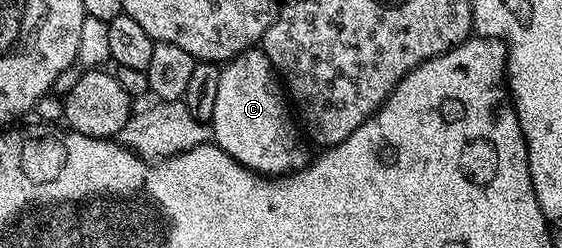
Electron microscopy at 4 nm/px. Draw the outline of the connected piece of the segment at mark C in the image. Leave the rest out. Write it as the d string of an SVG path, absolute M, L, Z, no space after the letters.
M261 48L243 50L222 67L217 104L213 104L209 125L214 145L264 176L290 174L309 161L308 143L289 105L285 87Z

